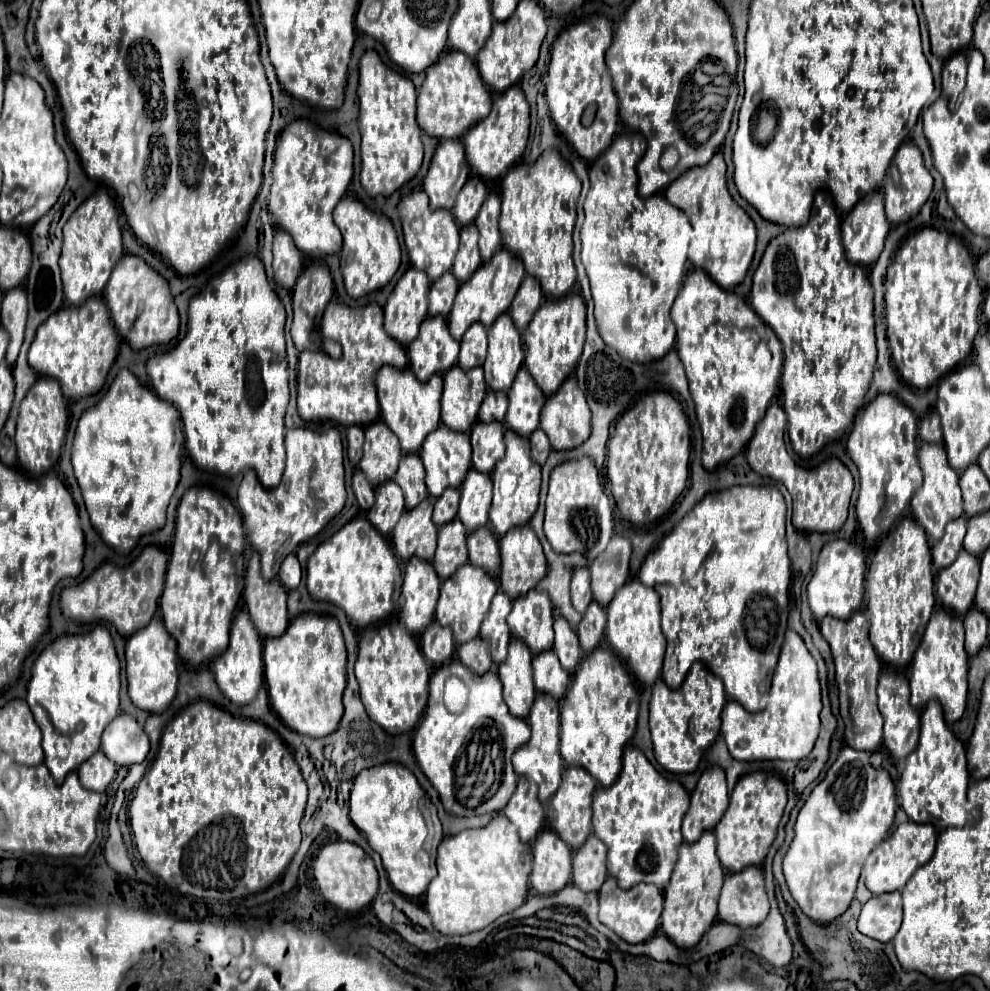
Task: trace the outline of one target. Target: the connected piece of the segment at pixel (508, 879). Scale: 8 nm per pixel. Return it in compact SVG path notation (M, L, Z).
M500 812L484 828L444 838L438 848L436 868L438 874L426 890L424 908L440 934L462 936L486 928L496 918L514 912L526 902L532 852L528 844L520 842L516 830Z

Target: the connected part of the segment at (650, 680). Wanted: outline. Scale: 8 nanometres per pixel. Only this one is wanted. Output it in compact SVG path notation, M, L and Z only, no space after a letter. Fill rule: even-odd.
M630 580L624 588L620 588L620 592L616 592L612 604L606 608L606 614L606 640L610 648L626 662L640 682L652 686L660 678L666 650L666 638L660 628L660 600L656 600L656 592L640 584L640 580Z

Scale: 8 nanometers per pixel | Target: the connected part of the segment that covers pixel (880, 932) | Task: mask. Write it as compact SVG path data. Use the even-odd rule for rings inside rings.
M900 892L872 896L858 916L858 930L878 942L890 942L900 930L902 898Z

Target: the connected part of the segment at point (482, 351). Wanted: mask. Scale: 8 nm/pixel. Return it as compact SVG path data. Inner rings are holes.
M472 324L472 328L468 328L460 344L462 350L460 350L458 366L464 372L468 372L468 368L476 368L484 364L488 352L488 340L486 340L486 328L482 324Z

